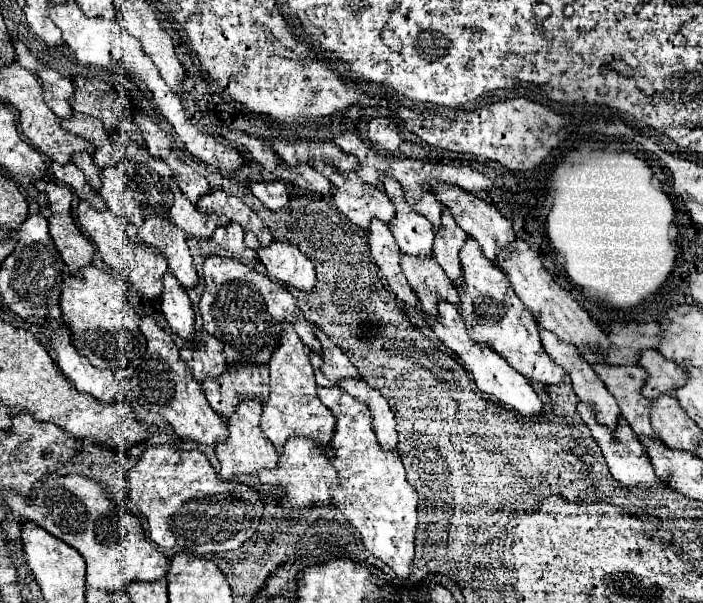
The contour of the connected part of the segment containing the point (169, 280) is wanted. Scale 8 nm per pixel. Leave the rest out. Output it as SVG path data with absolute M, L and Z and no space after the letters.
M166 272L162 282L164 282L164 290L160 296L160 306L168 320L168 326L176 336L194 340L194 310L186 290L180 288L178 280L174 280L170 272Z

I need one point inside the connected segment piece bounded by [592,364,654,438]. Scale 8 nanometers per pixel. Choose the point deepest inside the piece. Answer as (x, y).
(624, 384)

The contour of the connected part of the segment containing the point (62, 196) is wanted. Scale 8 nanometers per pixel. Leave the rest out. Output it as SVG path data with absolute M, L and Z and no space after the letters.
M46 182L46 198L48 198L48 226L50 236L60 250L62 260L76 276L82 266L92 262L94 246L82 236L72 218L72 192L66 186L58 186L54 182Z

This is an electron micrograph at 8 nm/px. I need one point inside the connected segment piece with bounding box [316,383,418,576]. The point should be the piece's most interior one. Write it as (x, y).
(384, 507)

